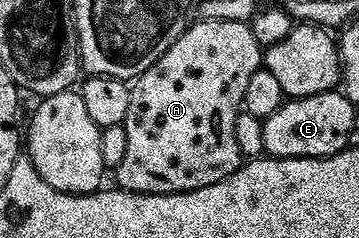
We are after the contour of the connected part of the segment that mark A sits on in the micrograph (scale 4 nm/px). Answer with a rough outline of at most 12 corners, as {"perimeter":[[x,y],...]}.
{"perimeter":[[202,20],[131,88],[123,192],[243,167],[235,122],[263,49]]}

